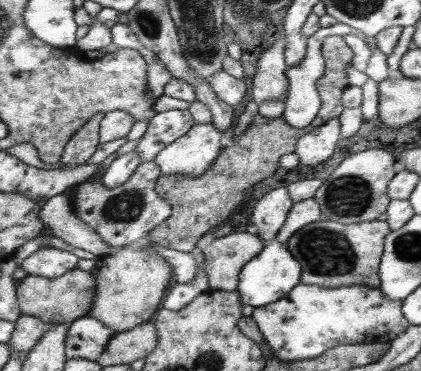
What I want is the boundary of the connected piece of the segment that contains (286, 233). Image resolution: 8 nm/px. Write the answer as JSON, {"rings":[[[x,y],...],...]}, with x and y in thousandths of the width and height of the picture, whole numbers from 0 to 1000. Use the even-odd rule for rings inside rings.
{"rings":[[[732,534],[698,553],[682,577],[677,601],[658,625],[658,650],[682,650],[705,620],[729,604],[758,596],[762,590],[762,566],[758,547],[746,534]]]}

